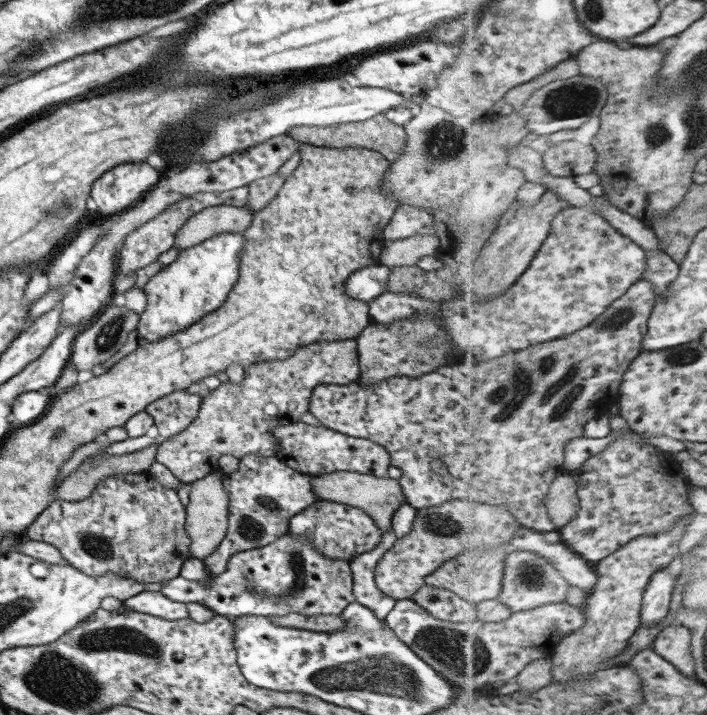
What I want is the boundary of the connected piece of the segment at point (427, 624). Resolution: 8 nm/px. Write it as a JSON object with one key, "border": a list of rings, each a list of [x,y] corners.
{"border":[[[410,598],[397,600],[393,609],[387,614],[385,621],[403,643],[406,643],[418,656],[421,656],[421,659],[425,660],[439,675],[453,684],[454,688],[462,686],[462,688],[470,688],[470,690],[480,688],[480,690],[490,692],[498,682],[506,685],[516,681],[517,676],[533,662],[556,654],[563,639],[584,628],[589,622],[589,618],[584,608],[562,602],[517,612],[511,619],[500,623],[478,620],[477,622],[468,621],[453,624],[434,618]]]}

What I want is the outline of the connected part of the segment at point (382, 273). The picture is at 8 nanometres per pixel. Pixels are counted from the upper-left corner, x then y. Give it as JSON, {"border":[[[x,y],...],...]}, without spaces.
{"border":[[[370,265],[360,268],[346,280],[346,295],[368,303],[386,292],[390,267]]]}

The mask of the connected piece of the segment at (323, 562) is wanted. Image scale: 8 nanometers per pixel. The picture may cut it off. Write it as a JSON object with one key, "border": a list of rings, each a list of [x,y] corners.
{"border":[[[283,534],[278,540],[244,552],[237,552],[230,557],[229,566],[222,574],[216,574],[207,584],[196,580],[188,580],[180,576],[170,579],[159,591],[167,596],[170,602],[196,602],[208,607],[216,615],[231,619],[240,616],[284,616],[288,613],[298,613],[304,616],[318,614],[340,615],[341,612],[355,601],[353,594],[354,577],[348,560],[328,558],[320,554],[305,536]]]}

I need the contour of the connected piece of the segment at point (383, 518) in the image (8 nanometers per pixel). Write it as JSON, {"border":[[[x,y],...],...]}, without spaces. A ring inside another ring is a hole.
{"border":[[[338,471],[313,476],[313,491],[320,500],[347,504],[369,514],[382,533],[393,530],[392,517],[400,506],[406,504],[399,480],[388,476],[377,477],[359,472]]]}

